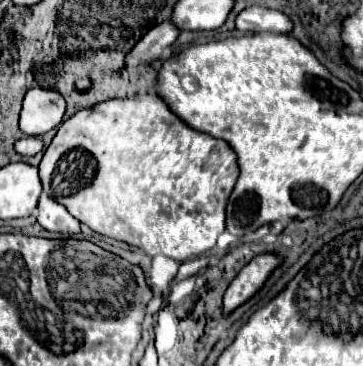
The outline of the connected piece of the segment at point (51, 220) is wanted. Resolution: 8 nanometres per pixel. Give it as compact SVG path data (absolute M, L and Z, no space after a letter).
M45 193L39 199L37 223L51 233L61 233L63 237L77 237L81 233L79 221L71 217L63 205L53 201L51 197L45 197Z

